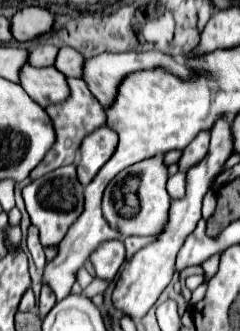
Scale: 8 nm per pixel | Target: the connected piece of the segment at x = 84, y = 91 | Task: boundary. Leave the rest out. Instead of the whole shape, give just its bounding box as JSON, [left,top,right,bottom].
[30,78,106,180]

